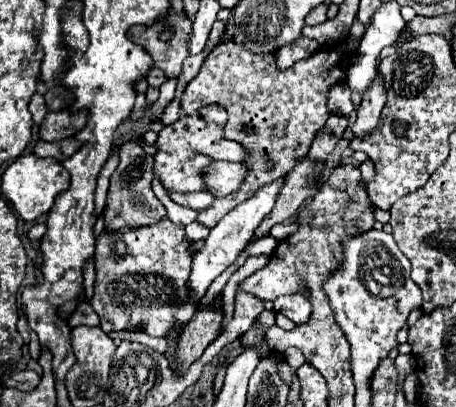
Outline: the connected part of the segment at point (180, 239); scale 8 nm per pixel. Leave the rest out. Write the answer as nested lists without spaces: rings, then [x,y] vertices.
[[[162,218],[158,224],[148,228],[126,228],[126,232],[122,232],[122,242],[126,244],[128,252],[122,258],[110,256],[110,248],[114,248],[110,240],[114,240],[114,236],[110,236],[110,232],[106,230],[96,238],[96,284],[90,306],[100,316],[100,328],[104,332],[140,330],[148,336],[166,336],[174,324],[174,312],[188,300],[190,264],[196,254],[196,250],[192,250],[194,242],[186,238],[184,226],[174,224],[170,218]]]

